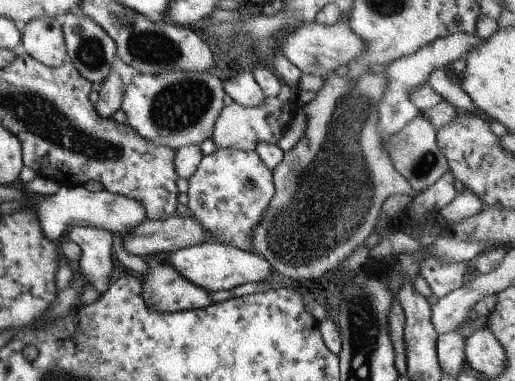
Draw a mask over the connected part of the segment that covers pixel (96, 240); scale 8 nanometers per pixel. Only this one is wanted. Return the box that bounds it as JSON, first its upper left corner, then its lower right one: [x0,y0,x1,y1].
[68,226,112,295]

